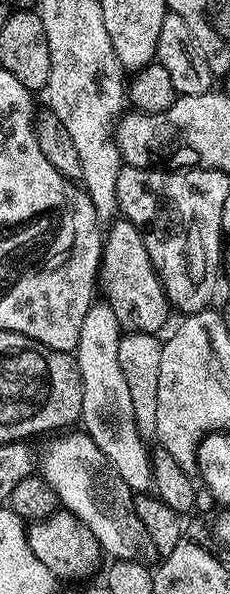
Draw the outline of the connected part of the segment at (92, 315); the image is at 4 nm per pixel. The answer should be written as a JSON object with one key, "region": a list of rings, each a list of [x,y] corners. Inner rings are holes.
{"region":[[[94,302],[87,310],[87,318],[83,318],[83,330],[79,330],[79,342],[75,349],[77,369],[83,382],[83,410],[80,423],[85,435],[92,438],[95,446],[99,446],[99,450],[103,450],[117,477],[134,493],[148,493],[153,486],[153,461],[146,440],[139,434],[127,378],[123,378],[123,369],[119,366],[119,342],[122,335],[121,323],[115,316],[112,306],[107,302]]]}

